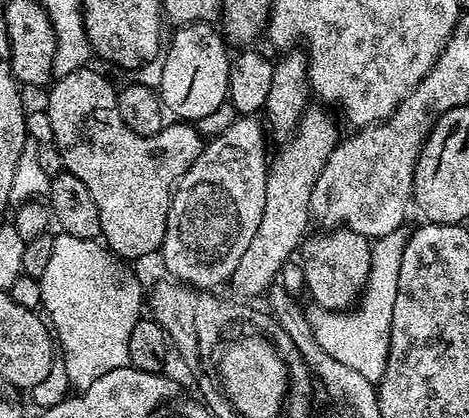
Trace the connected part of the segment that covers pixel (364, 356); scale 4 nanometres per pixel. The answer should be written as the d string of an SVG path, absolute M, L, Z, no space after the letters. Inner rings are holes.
M405 229L388 232L388 236L373 239L370 251L372 264L366 287L356 305L348 310L325 310L315 305L309 311L310 327L316 336L316 344L328 352L328 356L340 360L340 364L360 372L364 380L377 383L384 376L388 364L388 344L392 332L392 307L396 304L396 284L400 284L400 260L404 260L404 248L408 234Z

